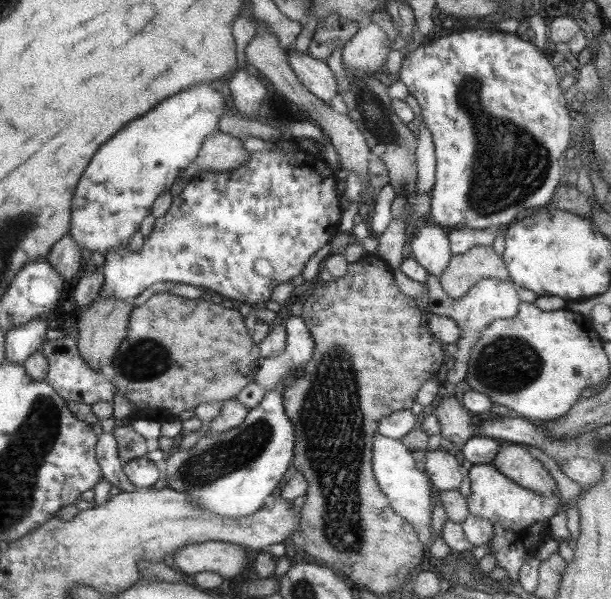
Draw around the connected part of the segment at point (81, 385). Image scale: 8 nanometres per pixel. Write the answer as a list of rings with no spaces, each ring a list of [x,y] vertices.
[[[64,336],[64,338],[56,340],[46,340],[42,344],[40,352],[48,363],[46,384],[51,385],[62,400],[92,405],[98,401],[106,400],[108,402],[114,398],[115,386],[100,371],[94,371],[89,367],[89,364],[81,357],[80,350],[76,348],[76,338]]]

